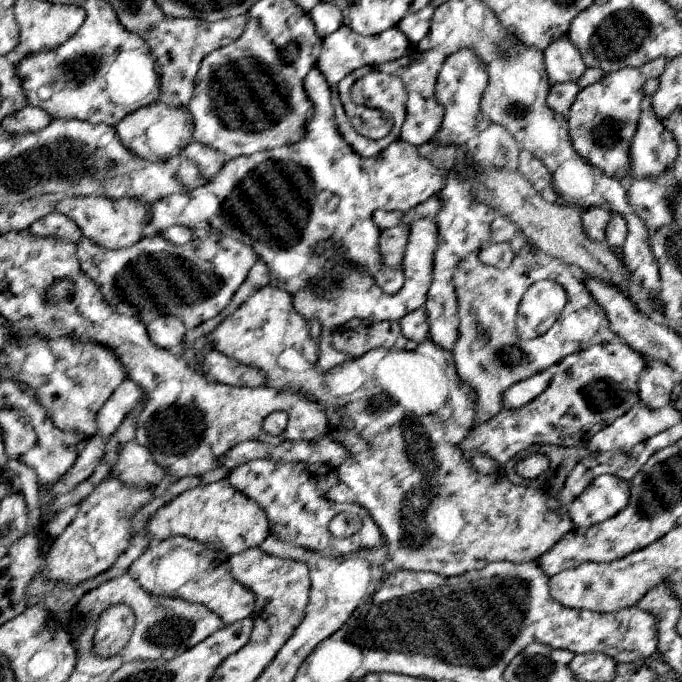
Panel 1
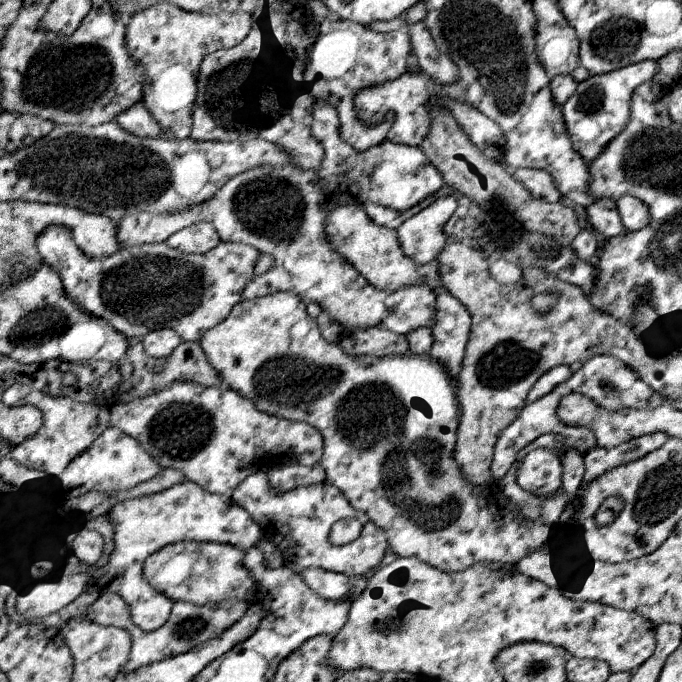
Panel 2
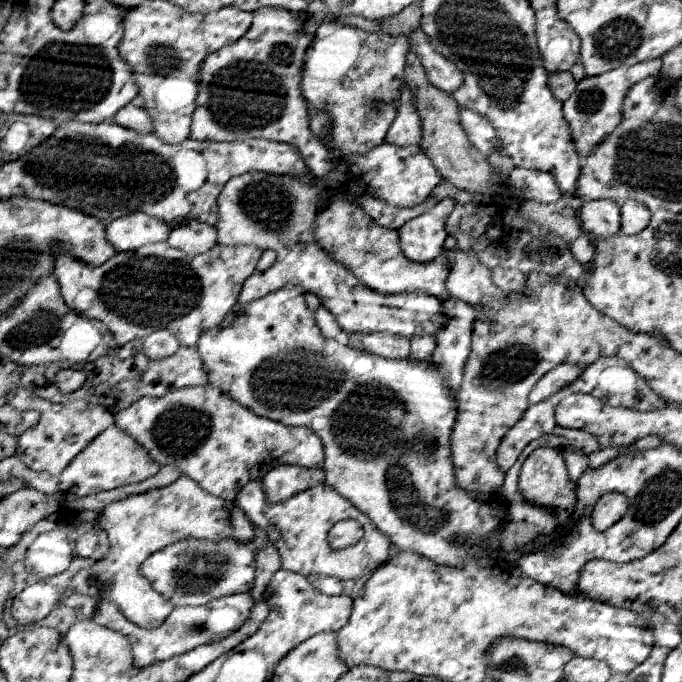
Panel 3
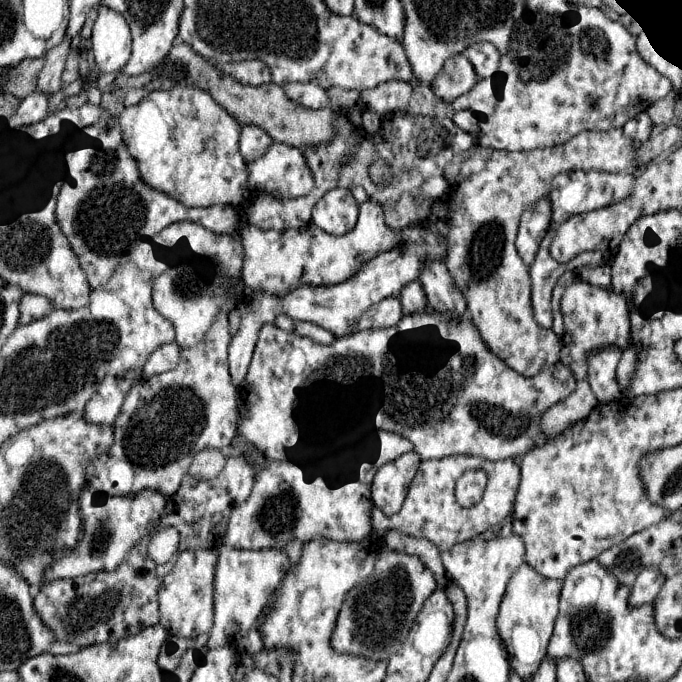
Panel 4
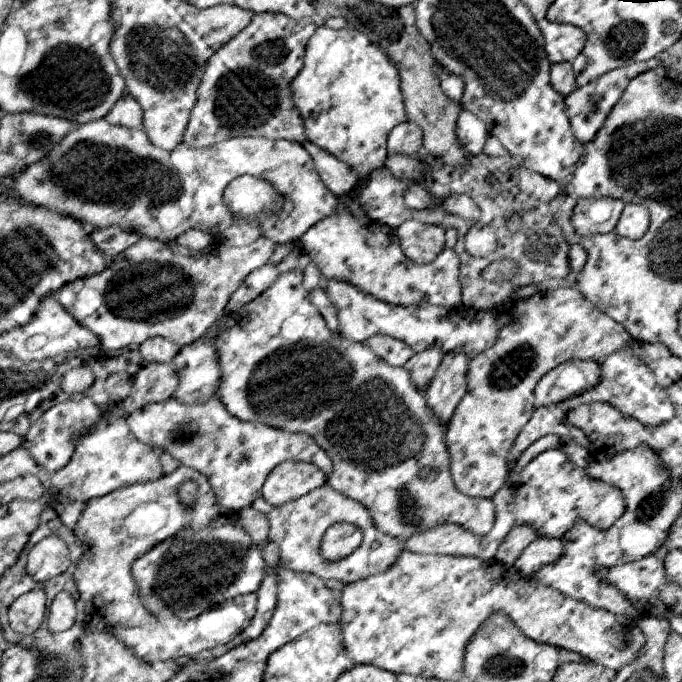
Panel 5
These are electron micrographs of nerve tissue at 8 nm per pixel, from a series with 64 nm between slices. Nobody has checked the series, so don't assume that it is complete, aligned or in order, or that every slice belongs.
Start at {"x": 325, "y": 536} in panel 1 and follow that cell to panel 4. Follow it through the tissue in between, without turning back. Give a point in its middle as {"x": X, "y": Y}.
{"x": 432, "y": 511}

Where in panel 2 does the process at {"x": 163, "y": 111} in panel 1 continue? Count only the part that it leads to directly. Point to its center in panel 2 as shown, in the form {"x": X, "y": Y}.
{"x": 137, "y": 119}

